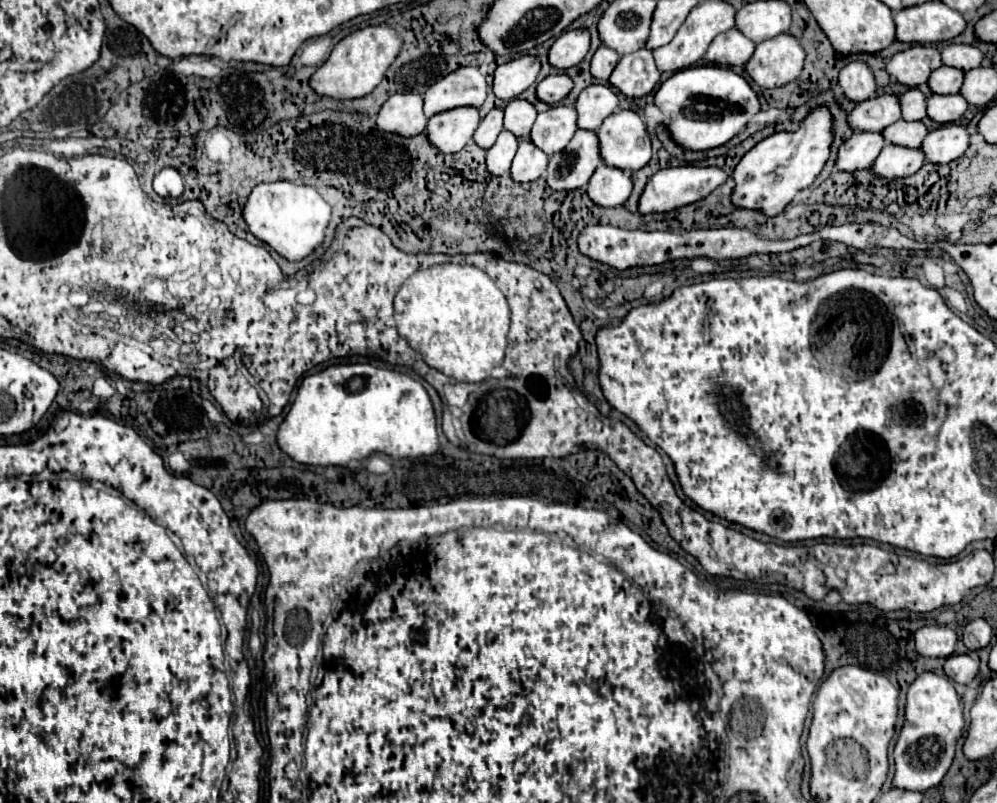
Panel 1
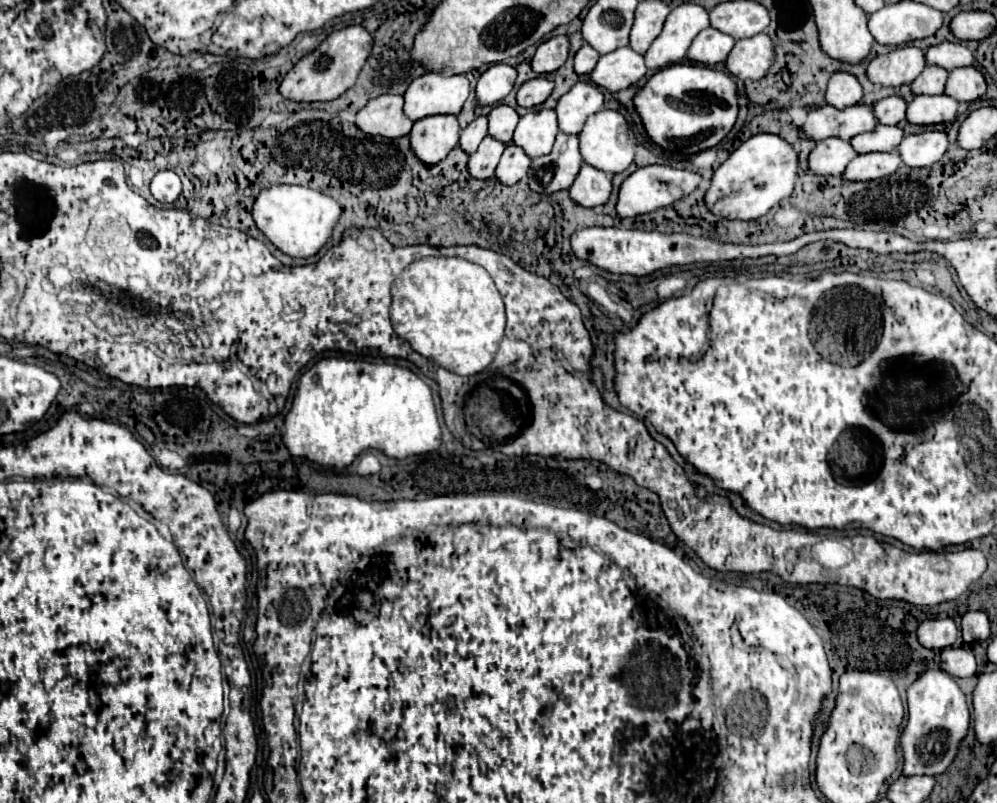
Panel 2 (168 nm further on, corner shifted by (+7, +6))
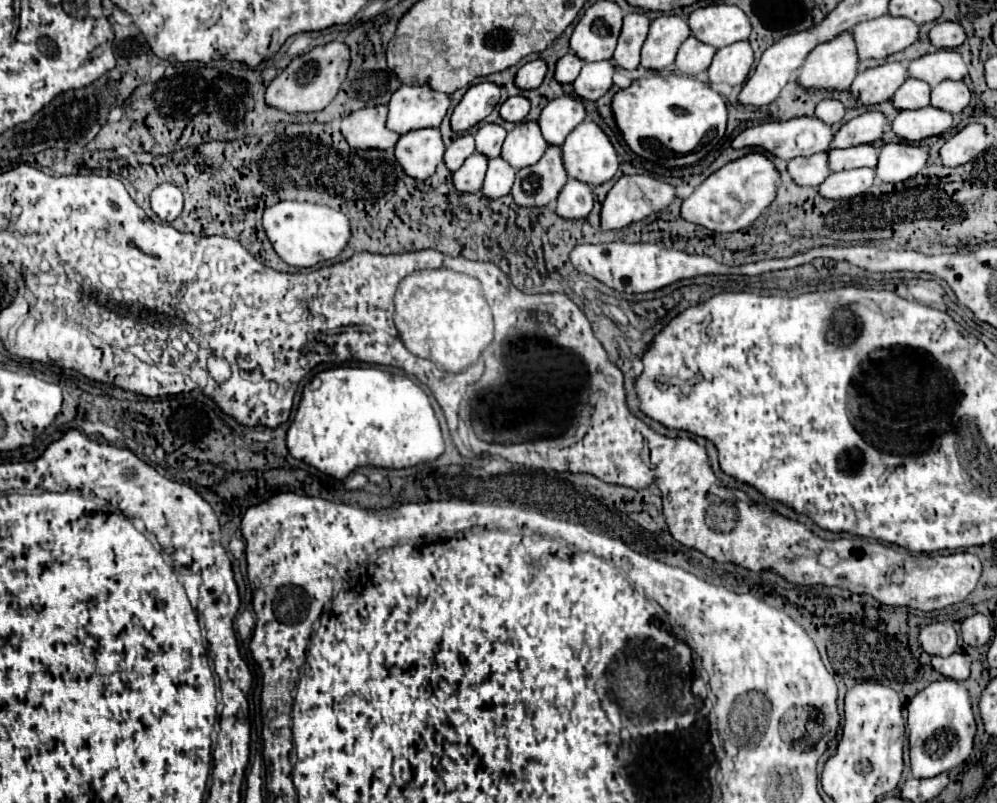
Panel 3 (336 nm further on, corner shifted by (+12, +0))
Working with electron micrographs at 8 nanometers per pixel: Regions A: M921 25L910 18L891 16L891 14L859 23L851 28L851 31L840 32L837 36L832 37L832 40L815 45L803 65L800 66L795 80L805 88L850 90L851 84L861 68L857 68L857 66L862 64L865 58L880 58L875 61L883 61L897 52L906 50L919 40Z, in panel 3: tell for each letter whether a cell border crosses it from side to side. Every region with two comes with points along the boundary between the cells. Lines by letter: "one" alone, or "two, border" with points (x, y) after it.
A: two, border (851, 31), (857, 55), (862, 60)

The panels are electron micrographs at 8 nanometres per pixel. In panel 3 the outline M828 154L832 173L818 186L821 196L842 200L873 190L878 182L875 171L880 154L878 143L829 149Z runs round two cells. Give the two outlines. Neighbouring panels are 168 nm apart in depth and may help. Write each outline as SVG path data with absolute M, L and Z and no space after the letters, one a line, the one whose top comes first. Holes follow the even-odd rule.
M878 143L858 144L849 148L829 149L830 170L852 170L853 168L876 168L879 161Z
M861 167L852 170L832 172L820 186L819 194L830 200L852 198L858 194L868 193L877 184L875 168Z

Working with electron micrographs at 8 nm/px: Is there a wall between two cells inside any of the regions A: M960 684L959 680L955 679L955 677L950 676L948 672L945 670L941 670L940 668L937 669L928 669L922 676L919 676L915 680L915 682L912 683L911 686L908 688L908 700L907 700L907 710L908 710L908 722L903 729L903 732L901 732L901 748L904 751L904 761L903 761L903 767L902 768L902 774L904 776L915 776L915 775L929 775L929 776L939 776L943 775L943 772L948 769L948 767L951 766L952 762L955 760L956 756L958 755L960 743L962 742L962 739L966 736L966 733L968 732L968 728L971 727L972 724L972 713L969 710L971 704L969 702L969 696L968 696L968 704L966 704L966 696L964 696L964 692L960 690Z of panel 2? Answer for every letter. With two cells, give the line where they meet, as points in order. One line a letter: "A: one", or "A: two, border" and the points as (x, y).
A: one

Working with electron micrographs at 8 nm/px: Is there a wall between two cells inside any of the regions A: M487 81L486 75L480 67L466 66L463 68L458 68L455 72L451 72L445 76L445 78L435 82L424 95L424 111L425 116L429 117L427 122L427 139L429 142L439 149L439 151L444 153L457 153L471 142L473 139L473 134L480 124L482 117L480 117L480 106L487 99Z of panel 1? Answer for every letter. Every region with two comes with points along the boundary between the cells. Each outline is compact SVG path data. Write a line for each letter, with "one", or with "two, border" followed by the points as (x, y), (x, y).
A: two, border (479, 109), (476, 106), (457, 106), (438, 111), (429, 117)

